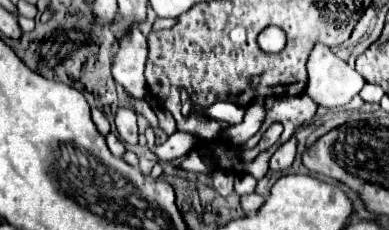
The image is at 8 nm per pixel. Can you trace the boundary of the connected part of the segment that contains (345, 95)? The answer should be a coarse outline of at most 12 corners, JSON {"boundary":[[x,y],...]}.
{"boundary":[[316,42],[306,94],[326,108],[348,104],[366,80]]}

